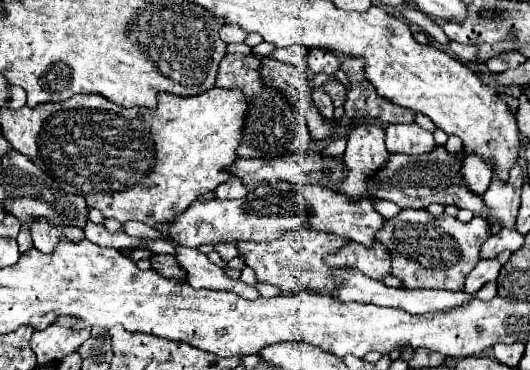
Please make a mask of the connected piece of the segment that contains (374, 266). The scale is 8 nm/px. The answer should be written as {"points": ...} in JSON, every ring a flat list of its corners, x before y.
{"points":[[350,242,336,256,328,256,328,266,336,268,358,268,370,278,386,278,390,274,390,252,386,252,384,244,376,244,374,248,366,248,362,244]]}

